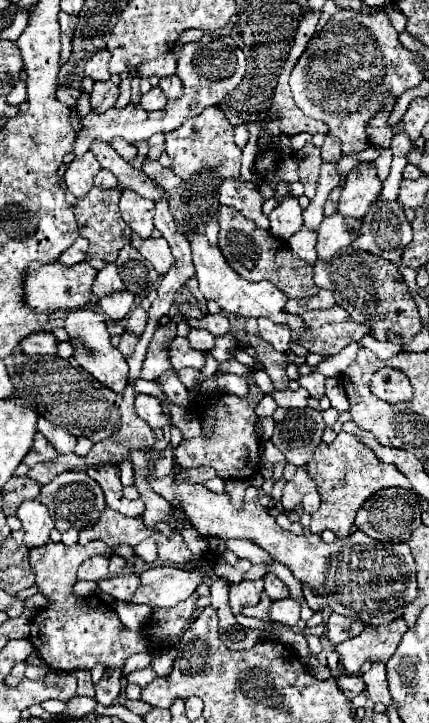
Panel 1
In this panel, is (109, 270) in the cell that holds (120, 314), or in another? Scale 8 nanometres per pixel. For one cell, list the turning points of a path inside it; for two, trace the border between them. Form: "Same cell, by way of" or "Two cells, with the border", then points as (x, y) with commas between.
Two cells, with the border (101, 299), (102, 296), (107, 296), (109, 293), (119, 292), (125, 289)

